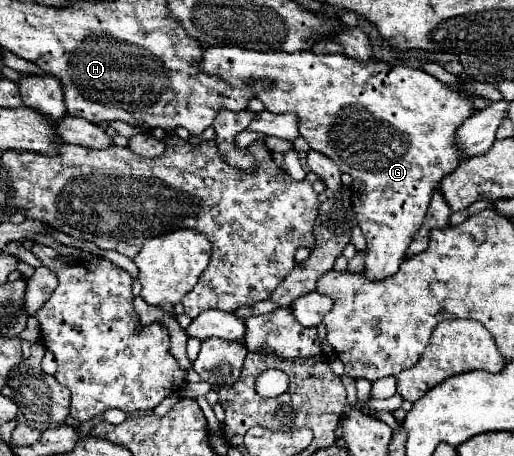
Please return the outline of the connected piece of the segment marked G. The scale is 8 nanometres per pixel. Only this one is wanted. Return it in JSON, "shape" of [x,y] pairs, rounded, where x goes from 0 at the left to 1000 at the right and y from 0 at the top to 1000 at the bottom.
{"shape":[[[409,101],[409,105],[397,105],[397,127],[393,127],[393,140],[389,149],[405,162],[424,162],[428,171],[436,171],[440,184],[455,189],[455,193],[471,193],[479,189],[479,175],[494,175],[494,180],[529,180],[529,193],[514,193],[506,197],[502,206],[502,219],[514,224],[518,241],[525,246],[572,246],[580,250],[584,259],[584,298],[603,316],[607,329],[646,346],[654,355],[654,364],[661,368],[661,377],[677,377],[689,399],[685,399],[685,461],[689,461],[689,474],[693,474],[693,487],[704,504],[704,513],[712,518],[712,531],[716,531],[716,553],[712,553],[712,566],[708,566],[708,605],[716,614],[747,614],[755,605],[767,605],[774,596],[774,583],[786,566],[786,553],[790,544],[798,539],[798,526],[805,522],[805,509],[813,509],[809,500],[821,496],[825,487],[825,474],[829,474],[829,461],[833,461],[833,447],[837,447],[837,434],[844,425],[844,417],[852,412],[856,395],[872,382],[879,382],[895,351],[899,351],[899,329],[895,320],[887,316],[887,285],[891,276],[914,259],[926,237],[922,228],[914,228],[914,211],[907,211],[903,202],[895,197],[883,197],[860,180],[852,180],[844,167],[829,162],[825,154],[813,154],[813,149],[794,149],[794,145],[763,145],[763,140],[751,140],[751,136],[739,136],[739,132],[728,132],[728,136],[716,136],[716,140],[700,140],[696,132],[685,132],[677,123],[665,123],[665,118],[611,118],[603,110],[588,110],[588,114],[568,114],[568,118],[556,118],[556,114],[494,114],[494,110],[475,110],[475,105],[463,105],[463,101]]]}

